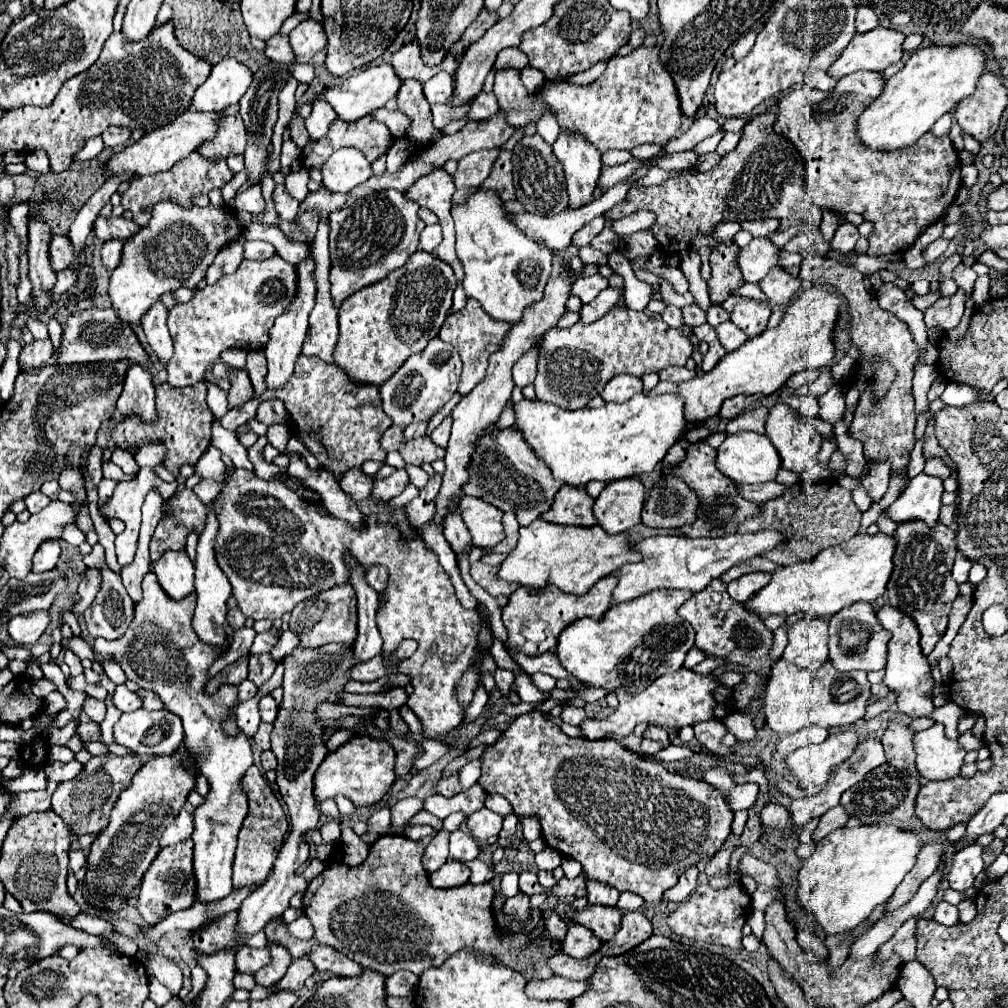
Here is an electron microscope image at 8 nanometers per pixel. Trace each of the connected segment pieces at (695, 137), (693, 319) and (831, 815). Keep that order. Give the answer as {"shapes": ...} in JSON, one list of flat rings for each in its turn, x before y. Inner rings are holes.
{"shapes":[[[709,116,699,118,699,120,695,120,695,124,693,124,685,134,681,134,679,138,669,140,669,142,665,144,665,152,663,152,663,154,691,150,691,148,695,148,701,140,713,136,717,130,721,130,721,126,719,126,713,118,709,118]],[[697,304,683,306,681,312,683,312,683,320,685,320,685,324,691,326,691,328,695,328,695,326,707,322,707,320,705,320,705,312,703,312,701,308,697,308]],[[835,806,835,808,827,810,827,812,819,818,819,824,817,824,815,832,813,832,813,840,815,840,815,842,823,840,827,834,843,828,847,820,849,820,849,816,847,816,847,812,843,810,843,806],[829,828,831,828,831,832,827,832]]]}

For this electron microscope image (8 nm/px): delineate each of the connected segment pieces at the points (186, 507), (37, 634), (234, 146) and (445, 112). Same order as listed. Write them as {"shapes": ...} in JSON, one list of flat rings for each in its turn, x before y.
{"shapes":[[[179,490,173,498,165,502,165,510,171,510,173,516,169,520,161,520,155,536,151,538,151,558,153,562,163,556,165,550,179,550,185,546,185,538,191,530,197,534,203,528,203,520,207,514,205,504,193,494,193,490]],[[39,610,31,614,13,616,7,626,7,632,17,646,33,646,49,628,49,624,49,610]],[[229,110,217,120,217,132,211,140,203,142,199,152,207,156,209,160,231,156,231,154,243,154,247,144,247,132,243,126,243,120,239,112]],[[468,102,458,107,447,104,432,104,431,112,434,126,442,129,450,122,462,118,469,111,470,104,471,102]]]}

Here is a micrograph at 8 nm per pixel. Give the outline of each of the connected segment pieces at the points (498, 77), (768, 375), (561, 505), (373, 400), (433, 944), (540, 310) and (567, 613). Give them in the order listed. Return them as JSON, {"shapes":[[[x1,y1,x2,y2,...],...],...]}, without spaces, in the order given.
{"shapes":[[[503,68,495,74,495,88,493,88,501,110,507,114,509,124,515,128,523,128,527,122,537,122,543,114,541,106,537,104,535,94,527,94,519,70]],[[813,286,789,304,777,328,765,330,761,336,747,340,739,350,725,354,711,372,697,374,693,380,681,384,659,382,649,392,649,396,675,394,683,398,685,402,683,416,689,426,699,426,701,422,713,418,727,398,739,394,771,396,773,392,781,390,781,386,789,380,789,376,807,368,823,368,833,360,835,348,831,342,831,332,837,316,839,316,839,298,827,292,825,288]],[[561,486,555,494,555,500,547,512,539,518,553,524,569,524,569,526,595,526,597,520,593,516,593,498,585,492,585,488]],[[300,355,295,363,295,376,287,382,287,388,266,390,240,409,230,409,220,419,222,427,235,432,241,424,256,416,256,407,263,400,274,397,285,404,291,420,297,424,295,436,317,456,323,468,335,474,337,480,341,480,347,468,361,466,365,460,385,460,379,438,391,426,391,418,381,408,377,386,355,388,355,384,347,384,347,378,338,366,328,364,318,356]],[[381,836,377,842,371,844,369,856,359,866,347,866,341,858,341,850,333,850,327,858,325,870,315,876,309,882,309,888,303,896,303,914,311,920,315,934,313,938,325,946,331,946,345,956,351,956,357,964,363,964,363,968,375,970,383,976,391,976,397,970,409,970,413,974,423,974,429,968,441,966,447,958,451,958,459,950,483,950,489,954,495,954,503,964,511,968,519,968,527,982,537,978,547,978,553,972,547,968,547,958,551,952,551,940,559,938,563,940,563,932,567,932,567,926,561,922,559,914,555,910,543,910,545,916,545,932,541,938,529,942,527,934,515,938,499,938,493,924,491,914,491,900,493,900,493,888,489,882,485,884,465,884,461,888,449,888,449,890,437,890,427,880,427,872,421,868,421,856,423,848,417,846,413,840,405,836]],[[555,256,555,264,551,270,551,280,547,282,547,288,543,292,543,298,539,302,533,302,531,306,525,308,523,318,511,326,511,330,507,332,501,348,497,352,491,354,489,358,489,368,485,378,477,384,477,388,463,396,461,402,453,408,451,418,453,418,453,430,451,430,451,438,449,438,449,446,447,446,447,454,445,454,445,464,447,470,443,474,443,484,441,484,441,492,437,496,437,516,433,518,433,522,441,524,443,516,447,514,447,504,451,500,451,496,455,496,455,502,459,502,461,496,461,486,467,482,467,464,471,460,471,452,473,452,473,444,475,440,485,432,485,428,493,422,499,420,499,414,503,410,503,406,511,400,511,392,515,388,515,382,511,378,511,368,513,364,525,356,531,348,535,348,537,338,543,336,549,328,553,328,557,324,557,320,561,318,561,314,565,312,565,302,569,298,569,290,571,290,571,278,565,272,565,266,559,262,559,258]],[[605,576,593,588,589,588,589,592,585,592,583,596,571,596,571,594,559,592,559,588,555,586,547,588,547,592,541,592,539,596,531,596,527,588,517,588,509,596,507,606,503,608,503,624,507,628,509,650,523,652,525,656,541,656,547,650,555,648,557,638,565,626,569,626,579,618,585,618,585,616,599,618,603,616,603,612,607,612,607,608,611,606,611,594,615,586,617,586,617,576]]]}

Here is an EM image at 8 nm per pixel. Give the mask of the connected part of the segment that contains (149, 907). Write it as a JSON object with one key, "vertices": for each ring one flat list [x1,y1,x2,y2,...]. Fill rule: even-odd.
{"vertices":[[191,840,177,844,177,846,165,846,165,848,161,848,159,856,155,858,155,862,147,870,147,874,143,876,141,892,139,892,135,906,141,914,141,918,149,926,155,926,169,914,179,912,179,910,189,910,195,904,195,896,197,896,195,884,197,882,195,882,195,874,193,874,193,844,191,844]]}

